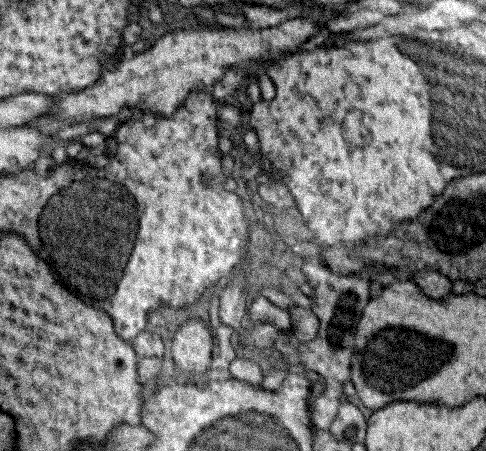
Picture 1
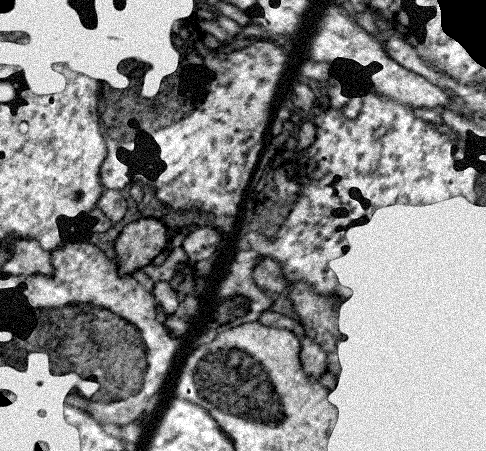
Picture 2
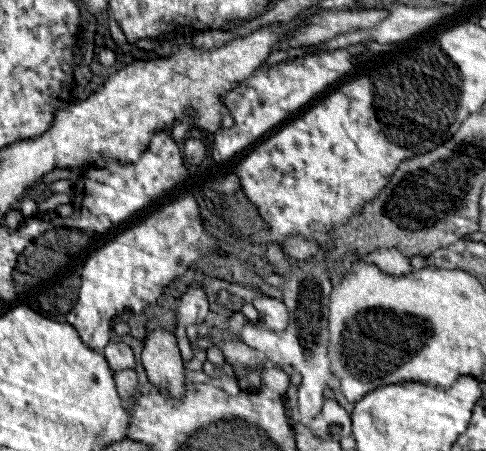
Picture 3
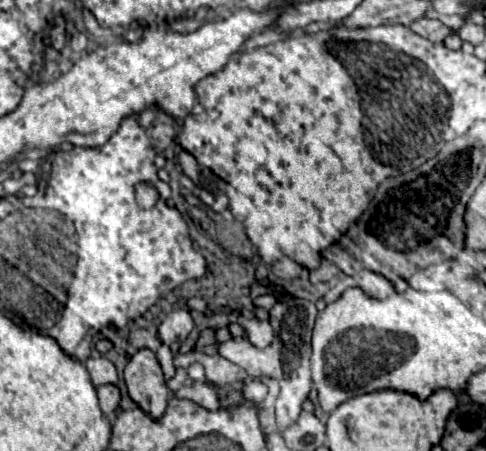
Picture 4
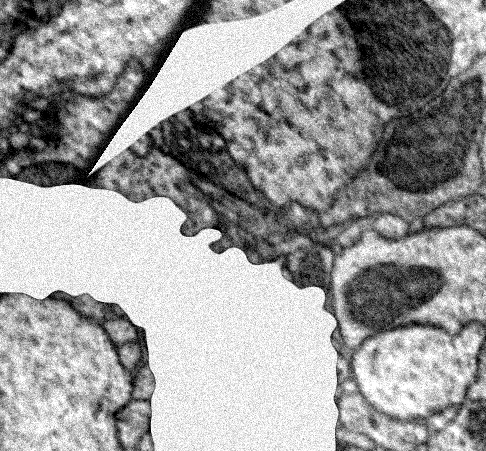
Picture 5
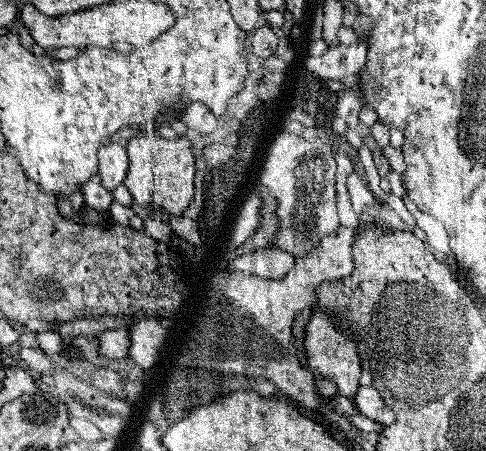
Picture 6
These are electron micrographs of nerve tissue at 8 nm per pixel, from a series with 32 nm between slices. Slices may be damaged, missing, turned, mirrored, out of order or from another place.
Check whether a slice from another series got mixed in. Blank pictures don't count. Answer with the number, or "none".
6

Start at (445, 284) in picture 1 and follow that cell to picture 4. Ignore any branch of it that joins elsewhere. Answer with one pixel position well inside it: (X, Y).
(373, 284)

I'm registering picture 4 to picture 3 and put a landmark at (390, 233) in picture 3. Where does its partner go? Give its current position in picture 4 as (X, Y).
(374, 253)

